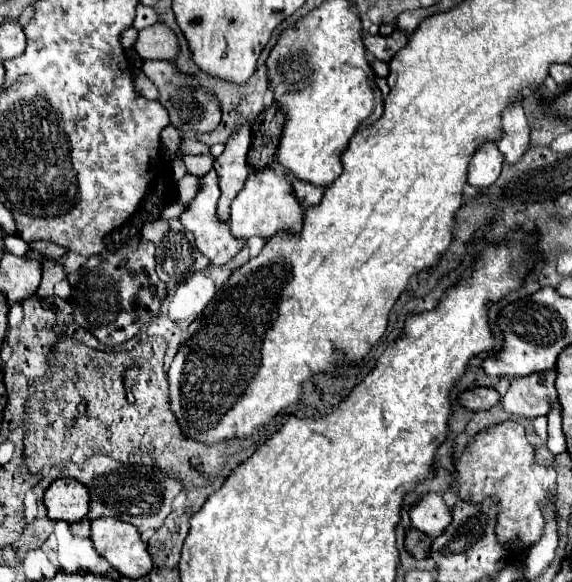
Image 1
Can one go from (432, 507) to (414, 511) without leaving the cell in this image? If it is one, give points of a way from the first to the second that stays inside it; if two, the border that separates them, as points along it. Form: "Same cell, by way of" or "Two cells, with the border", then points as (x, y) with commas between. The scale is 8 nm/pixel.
Same cell, by way of (423, 510)

